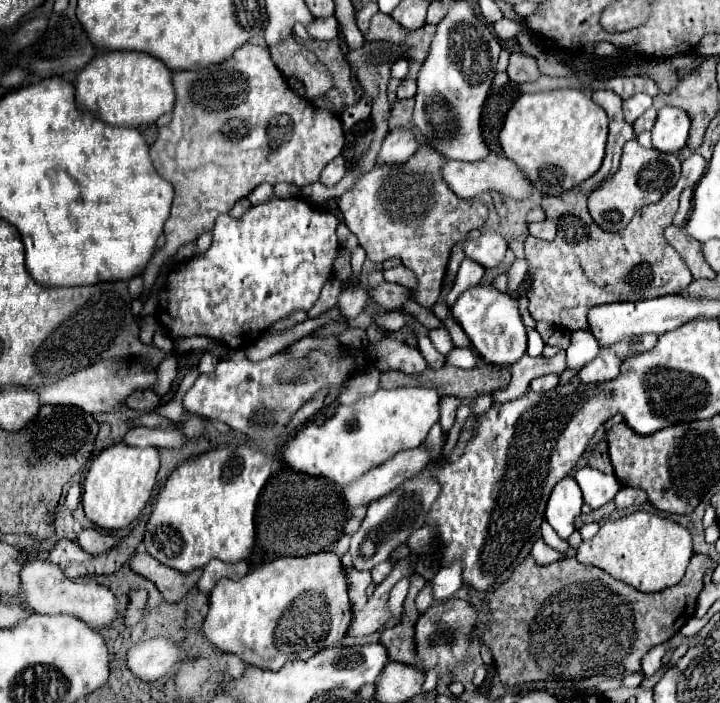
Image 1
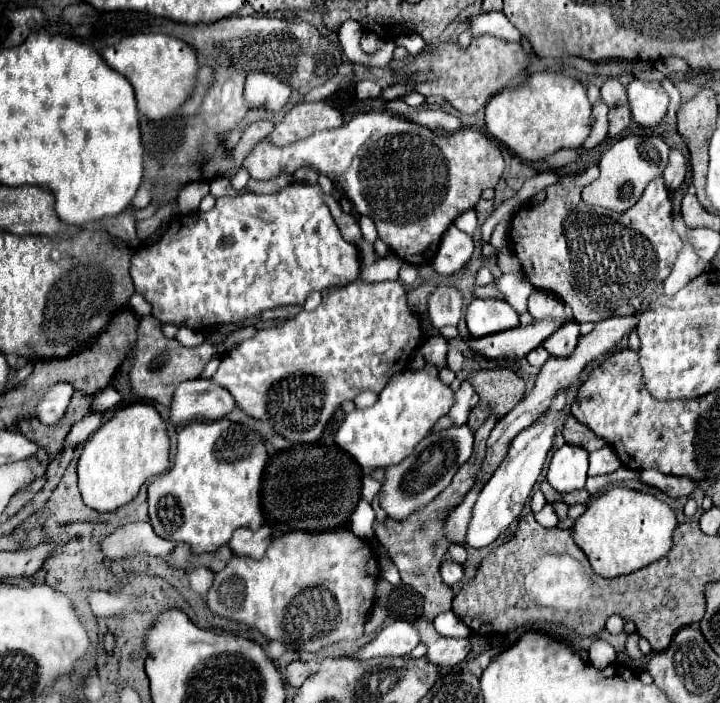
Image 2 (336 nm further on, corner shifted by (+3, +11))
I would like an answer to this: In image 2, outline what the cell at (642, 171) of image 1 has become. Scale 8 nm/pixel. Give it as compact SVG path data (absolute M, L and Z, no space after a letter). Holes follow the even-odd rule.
M627 135L623 139L619 139L617 143L613 143L601 157L599 161L599 169L601 175L597 181L589 183L583 189L583 201L587 205L599 205L611 211L627 211L629 207L633 207L639 197L643 195L645 187L649 181L653 181L655 177L661 177L663 169L667 167L669 161L669 145L659 139L659 137L643 137L643 135Z

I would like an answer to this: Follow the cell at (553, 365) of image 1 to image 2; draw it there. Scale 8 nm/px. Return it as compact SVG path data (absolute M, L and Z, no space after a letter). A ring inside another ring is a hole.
M567 321L559 333L551 333L543 347L549 351L553 357L569 357L573 353L573 347L577 345L579 339L579 325L575 321Z

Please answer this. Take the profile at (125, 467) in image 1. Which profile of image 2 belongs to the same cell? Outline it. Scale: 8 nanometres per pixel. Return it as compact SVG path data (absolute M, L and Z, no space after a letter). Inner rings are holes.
M133 403L115 411L87 441L79 457L79 489L85 505L95 511L115 511L127 505L143 483L169 469L169 433L153 405Z

